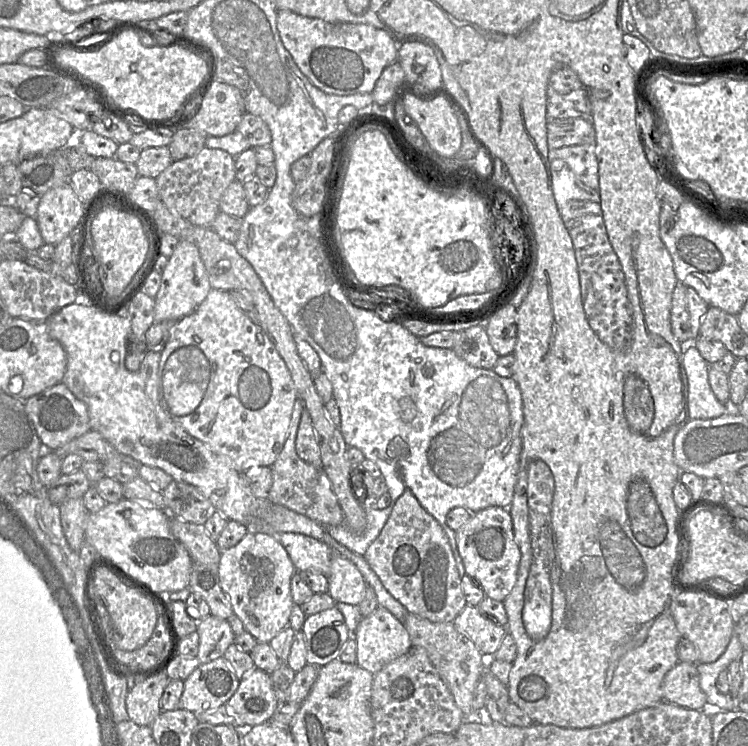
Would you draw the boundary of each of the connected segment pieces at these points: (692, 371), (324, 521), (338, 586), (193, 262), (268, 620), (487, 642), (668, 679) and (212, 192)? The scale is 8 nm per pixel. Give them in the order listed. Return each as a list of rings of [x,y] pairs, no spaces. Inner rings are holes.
[[[693,343],[684,348],[683,366],[688,378],[689,419],[711,419],[728,414],[731,406],[716,398],[709,383],[710,364]]]
[[[297,397],[294,402],[288,437],[276,461],[270,466],[272,485],[267,499],[302,514],[325,528],[336,527],[344,523],[344,514],[332,489],[330,480],[323,470],[303,461],[296,453],[295,442],[300,418],[305,409],[303,401]]]
[[[332,552],[327,578],[328,594],[335,602],[359,605],[363,600],[367,583],[356,565],[347,558]]]
[[[179,240],[173,254],[161,273],[160,288],[154,297],[154,323],[180,320],[193,313],[211,290],[205,266],[198,248],[191,242]]]
[[[248,532],[235,546],[222,551],[218,563],[220,586],[228,597],[233,614],[243,623],[246,632],[258,642],[269,643],[280,631],[289,626],[292,606],[291,579],[296,573],[287,551],[274,536]]]
[[[466,605],[453,623],[457,630],[468,637],[484,656],[490,658],[507,634],[504,626],[487,617],[477,606]]]
[[[678,662],[663,678],[663,701],[688,709],[702,710],[707,703],[706,695],[699,686],[697,664]]]
[[[207,147],[195,156],[173,161],[155,179],[160,200],[173,213],[194,225],[207,228],[212,228],[212,223],[220,212],[222,195],[235,180],[235,157],[224,150]]]

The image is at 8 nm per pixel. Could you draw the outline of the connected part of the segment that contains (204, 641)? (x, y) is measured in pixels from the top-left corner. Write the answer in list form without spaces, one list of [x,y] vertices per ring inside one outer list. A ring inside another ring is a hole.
[[[209,615],[197,623],[199,635],[197,659],[201,664],[223,657],[226,649],[234,643],[235,635],[227,620]]]

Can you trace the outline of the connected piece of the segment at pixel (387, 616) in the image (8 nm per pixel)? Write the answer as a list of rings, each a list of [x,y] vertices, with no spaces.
[[[381,606],[362,617],[352,637],[357,645],[356,664],[372,674],[412,647],[403,623]]]

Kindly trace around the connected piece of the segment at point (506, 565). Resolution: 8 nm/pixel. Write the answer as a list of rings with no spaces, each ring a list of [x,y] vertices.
[[[492,506],[473,513],[455,533],[466,574],[480,585],[486,597],[503,601],[516,583],[521,559],[508,509]]]

